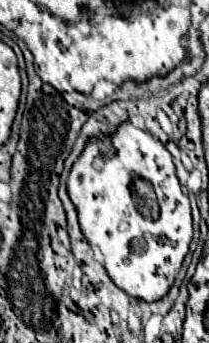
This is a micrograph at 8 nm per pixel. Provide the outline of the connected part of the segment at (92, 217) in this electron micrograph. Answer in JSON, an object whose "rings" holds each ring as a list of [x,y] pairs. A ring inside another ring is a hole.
{"rings":[[[131,121],[119,123],[117,131],[111,135],[101,135],[95,141],[89,139],[83,153],[79,159],[73,163],[69,177],[67,177],[67,193],[77,207],[77,217],[79,217],[79,227],[89,241],[91,247],[99,247],[103,257],[105,257],[105,269],[113,283],[123,289],[125,293],[145,299],[145,301],[155,301],[161,299],[169,287],[175,281],[177,271],[181,269],[183,257],[189,249],[191,243],[191,207],[187,195],[181,191],[179,179],[175,175],[175,165],[173,165],[173,155],[167,151],[167,147],[153,137],[145,129],[137,129]],[[133,175],[139,175],[147,181],[153,183],[153,189],[157,189],[157,203],[159,203],[159,217],[157,219],[145,219],[137,207],[133,207],[131,201],[131,191],[129,191],[129,181]]]}

